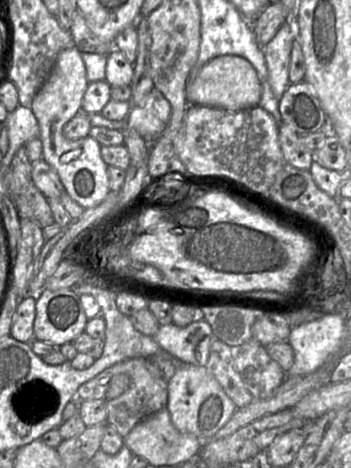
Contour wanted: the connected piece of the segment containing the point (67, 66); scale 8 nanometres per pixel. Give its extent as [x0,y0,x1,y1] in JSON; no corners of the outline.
[30,46,110,209]

